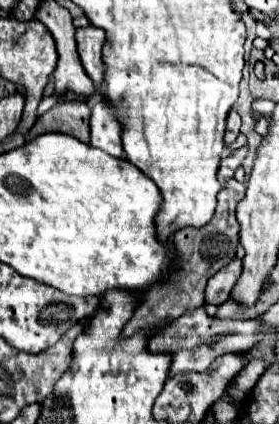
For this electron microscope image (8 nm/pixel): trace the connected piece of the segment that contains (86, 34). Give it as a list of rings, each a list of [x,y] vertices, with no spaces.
[[[78,28],[76,30],[76,42],[78,42],[78,54],[84,64],[84,70],[92,78],[96,86],[104,82],[106,76],[106,64],[102,58],[102,48],[106,42],[106,32],[102,28]]]

